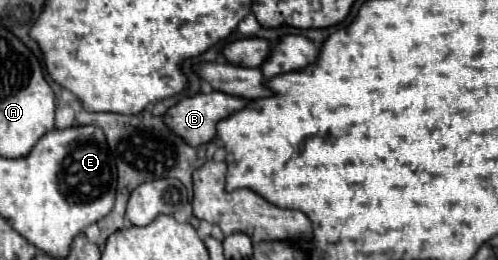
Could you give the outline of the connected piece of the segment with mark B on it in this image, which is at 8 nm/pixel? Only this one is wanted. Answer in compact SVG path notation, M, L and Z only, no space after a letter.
M211 91L207 95L203 93L197 93L197 95L191 95L191 97L185 97L181 99L177 105L173 105L167 113L165 113L165 125L169 125L169 129L173 129L173 133L177 133L183 141L189 141L189 145L193 147L199 147L199 145L205 145L209 143L213 137L215 137L215 125L217 121L229 117L231 113L243 109L247 105L245 99L241 97L233 97L233 95L225 95L221 91Z

